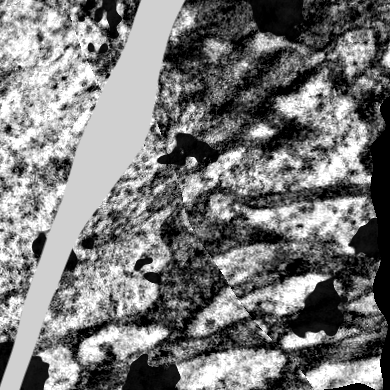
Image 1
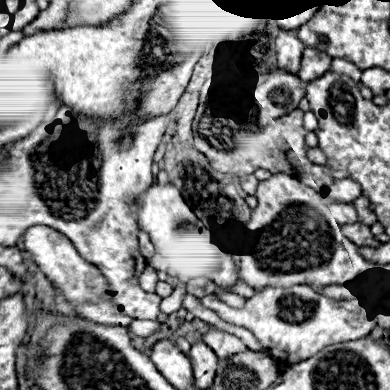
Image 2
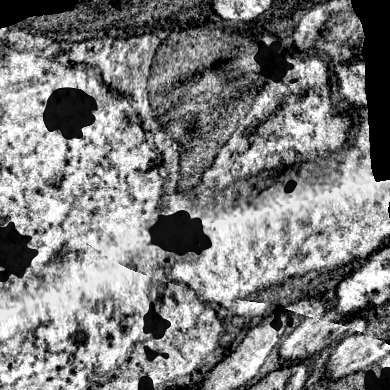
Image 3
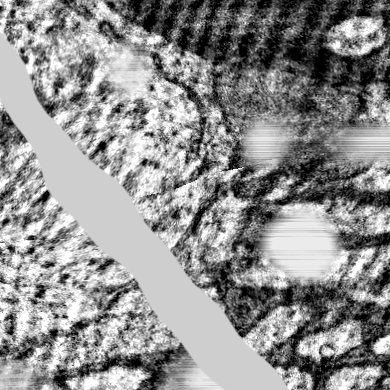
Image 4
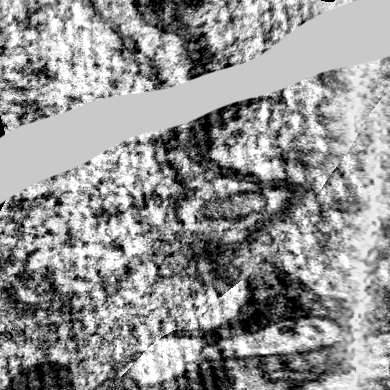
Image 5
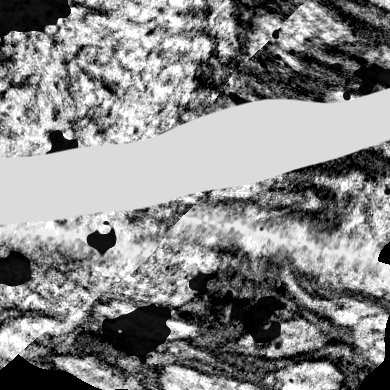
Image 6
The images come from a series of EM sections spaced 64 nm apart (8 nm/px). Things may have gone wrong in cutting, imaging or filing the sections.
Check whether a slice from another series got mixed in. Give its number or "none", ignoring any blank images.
2

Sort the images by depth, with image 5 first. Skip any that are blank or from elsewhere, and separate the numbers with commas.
5, 6, 1, 4, 3

